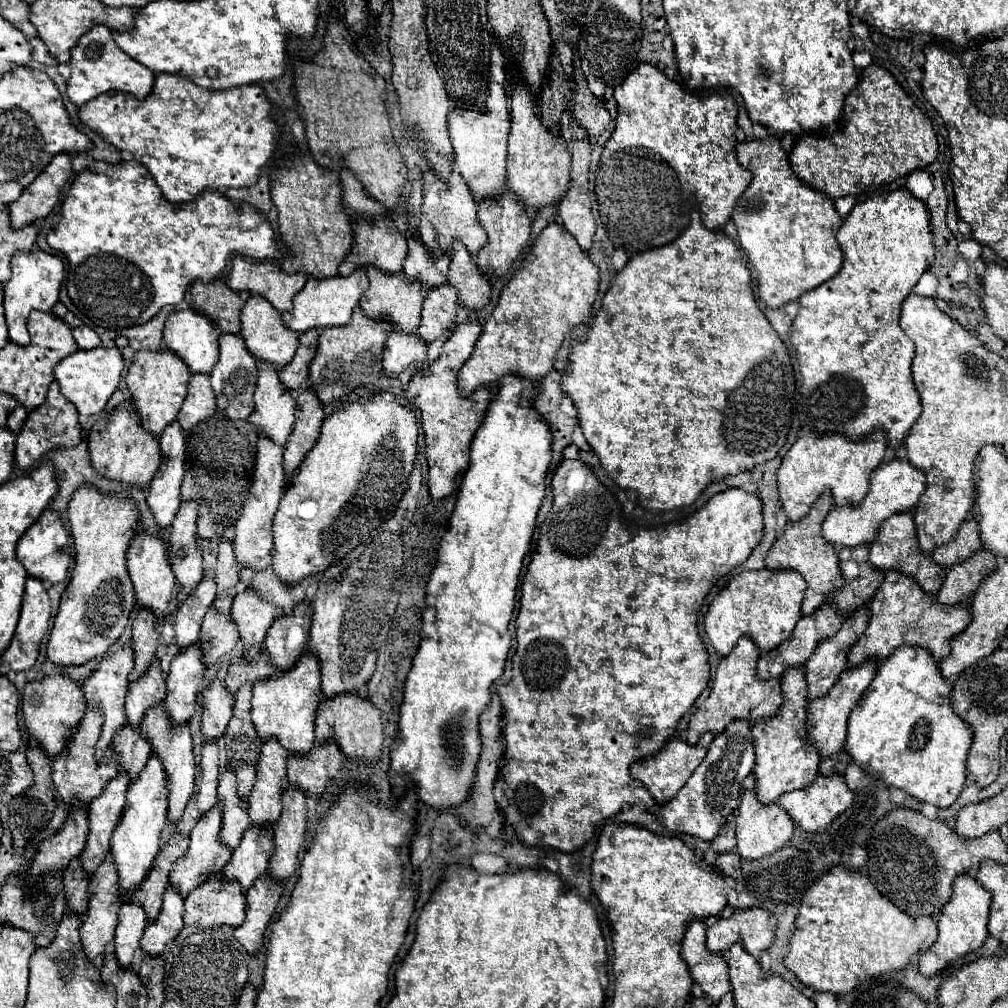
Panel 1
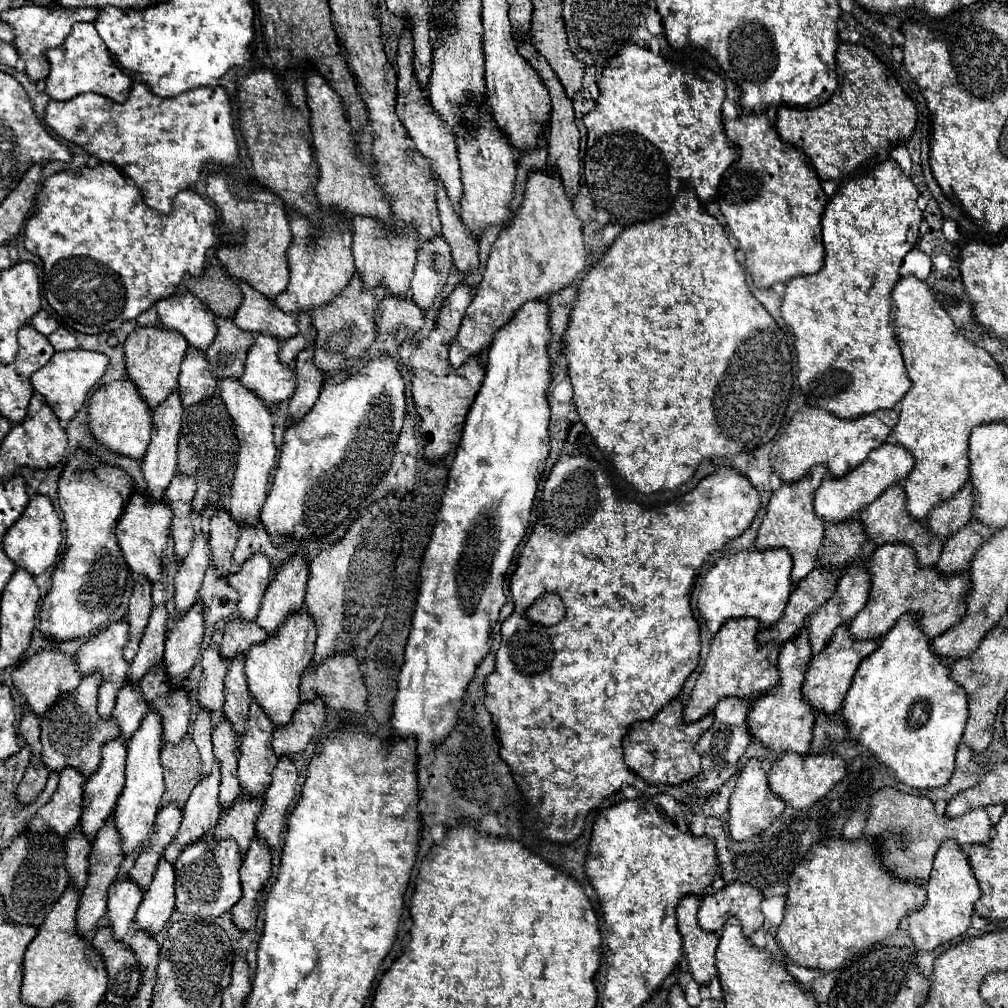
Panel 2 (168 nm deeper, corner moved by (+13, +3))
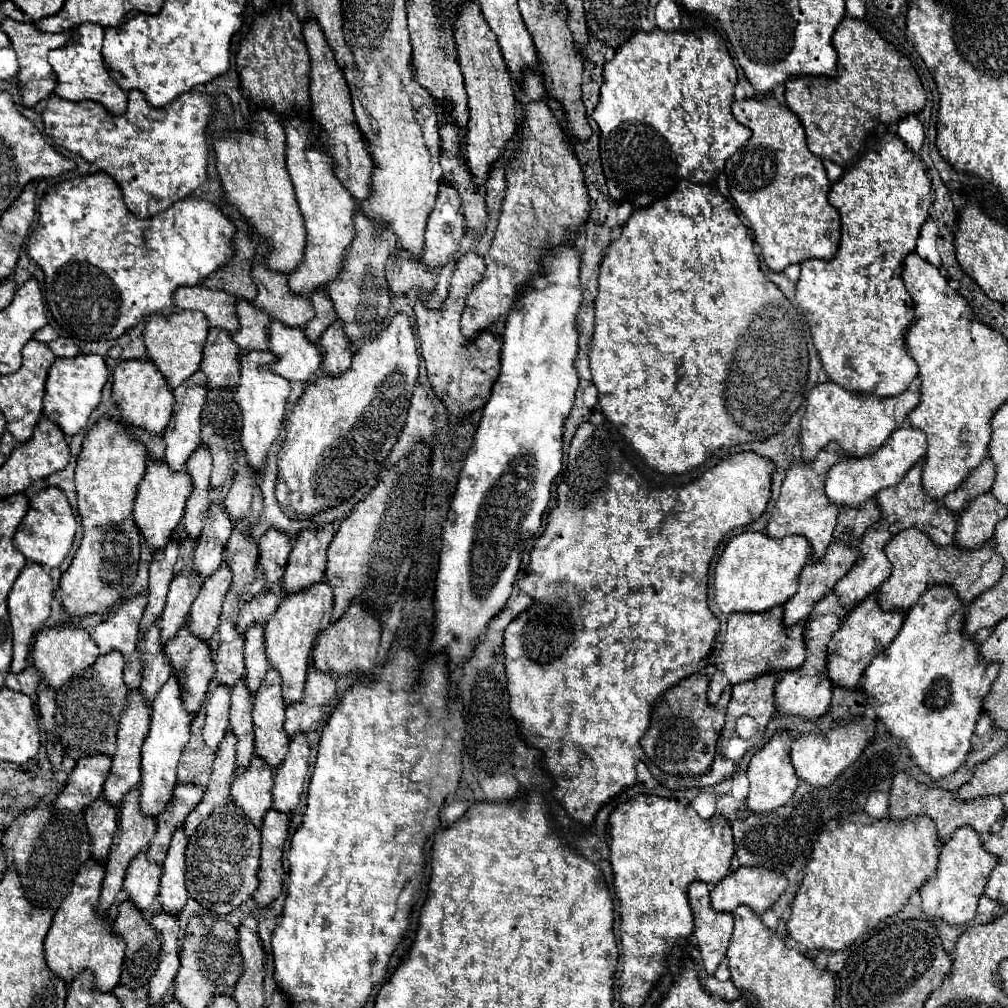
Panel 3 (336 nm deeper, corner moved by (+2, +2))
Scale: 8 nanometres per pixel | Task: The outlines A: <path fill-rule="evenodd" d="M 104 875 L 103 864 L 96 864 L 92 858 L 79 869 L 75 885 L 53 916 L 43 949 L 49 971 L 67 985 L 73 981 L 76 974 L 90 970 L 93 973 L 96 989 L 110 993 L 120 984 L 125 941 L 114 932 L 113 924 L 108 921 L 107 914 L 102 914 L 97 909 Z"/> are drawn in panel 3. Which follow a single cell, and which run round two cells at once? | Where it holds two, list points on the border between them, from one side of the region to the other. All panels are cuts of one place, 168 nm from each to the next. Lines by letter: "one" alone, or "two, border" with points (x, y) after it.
A: one

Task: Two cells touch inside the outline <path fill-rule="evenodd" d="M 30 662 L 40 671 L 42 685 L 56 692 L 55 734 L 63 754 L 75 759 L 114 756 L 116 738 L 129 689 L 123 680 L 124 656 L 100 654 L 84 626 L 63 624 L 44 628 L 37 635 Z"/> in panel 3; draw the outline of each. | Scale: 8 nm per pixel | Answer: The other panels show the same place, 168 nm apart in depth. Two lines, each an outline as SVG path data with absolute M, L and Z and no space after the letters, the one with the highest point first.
M63 624L41 630L34 641L30 662L40 671L42 685L57 692L69 684L73 677L91 668L99 655L100 650L84 626Z
M119 652L101 654L91 668L76 675L55 696L55 734L63 754L75 759L114 756L116 738L129 689L123 680L124 656Z

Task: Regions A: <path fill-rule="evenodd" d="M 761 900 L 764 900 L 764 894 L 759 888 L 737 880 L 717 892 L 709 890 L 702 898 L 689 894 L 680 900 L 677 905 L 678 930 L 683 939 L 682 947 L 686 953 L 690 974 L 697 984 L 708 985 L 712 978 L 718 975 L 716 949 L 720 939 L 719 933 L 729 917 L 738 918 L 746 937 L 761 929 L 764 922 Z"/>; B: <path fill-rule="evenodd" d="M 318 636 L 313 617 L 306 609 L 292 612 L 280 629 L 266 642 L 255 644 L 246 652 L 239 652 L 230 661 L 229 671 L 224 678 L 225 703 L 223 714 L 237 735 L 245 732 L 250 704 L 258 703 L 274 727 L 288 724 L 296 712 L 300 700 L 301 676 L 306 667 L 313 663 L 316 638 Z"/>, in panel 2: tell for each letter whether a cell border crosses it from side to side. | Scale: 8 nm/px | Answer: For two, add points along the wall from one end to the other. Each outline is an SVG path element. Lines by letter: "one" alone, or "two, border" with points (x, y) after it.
A: two, border (701, 898), (697, 910), (697, 922), (703, 929), (718, 934)
B: two, border (246, 653), (244, 660), (245, 678), (253, 701)

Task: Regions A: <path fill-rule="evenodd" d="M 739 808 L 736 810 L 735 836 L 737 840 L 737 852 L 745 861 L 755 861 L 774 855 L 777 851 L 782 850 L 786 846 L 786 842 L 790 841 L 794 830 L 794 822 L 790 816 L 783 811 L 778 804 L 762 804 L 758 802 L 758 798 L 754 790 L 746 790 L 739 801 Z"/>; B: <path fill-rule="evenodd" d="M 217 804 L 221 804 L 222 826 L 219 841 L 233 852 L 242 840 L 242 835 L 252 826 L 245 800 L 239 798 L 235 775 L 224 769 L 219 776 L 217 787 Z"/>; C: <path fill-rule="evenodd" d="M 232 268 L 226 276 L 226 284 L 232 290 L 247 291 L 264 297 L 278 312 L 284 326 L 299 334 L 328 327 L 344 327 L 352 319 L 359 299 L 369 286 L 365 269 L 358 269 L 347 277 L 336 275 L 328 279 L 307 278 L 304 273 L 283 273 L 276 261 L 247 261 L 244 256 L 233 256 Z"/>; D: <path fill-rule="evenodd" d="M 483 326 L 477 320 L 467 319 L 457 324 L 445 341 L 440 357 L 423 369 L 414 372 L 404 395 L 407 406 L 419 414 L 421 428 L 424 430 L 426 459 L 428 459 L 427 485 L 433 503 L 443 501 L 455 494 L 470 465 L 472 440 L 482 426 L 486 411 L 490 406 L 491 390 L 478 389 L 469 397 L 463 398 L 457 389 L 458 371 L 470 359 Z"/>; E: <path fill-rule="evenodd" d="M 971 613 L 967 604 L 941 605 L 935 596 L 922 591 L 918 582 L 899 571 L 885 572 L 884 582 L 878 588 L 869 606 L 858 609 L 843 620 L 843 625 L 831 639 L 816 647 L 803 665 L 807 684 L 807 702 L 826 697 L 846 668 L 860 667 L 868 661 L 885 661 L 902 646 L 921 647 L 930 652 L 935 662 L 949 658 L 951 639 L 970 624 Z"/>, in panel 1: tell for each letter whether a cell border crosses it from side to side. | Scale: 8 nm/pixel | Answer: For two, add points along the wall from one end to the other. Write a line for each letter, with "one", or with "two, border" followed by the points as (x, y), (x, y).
A: one
B: one
C: two, border (307, 278), (303, 286), (293, 296), (292, 307), (288, 311), (281, 313)
D: one
E: two, border (869, 606), (867, 627), (849, 649), (846, 656), (847, 667)

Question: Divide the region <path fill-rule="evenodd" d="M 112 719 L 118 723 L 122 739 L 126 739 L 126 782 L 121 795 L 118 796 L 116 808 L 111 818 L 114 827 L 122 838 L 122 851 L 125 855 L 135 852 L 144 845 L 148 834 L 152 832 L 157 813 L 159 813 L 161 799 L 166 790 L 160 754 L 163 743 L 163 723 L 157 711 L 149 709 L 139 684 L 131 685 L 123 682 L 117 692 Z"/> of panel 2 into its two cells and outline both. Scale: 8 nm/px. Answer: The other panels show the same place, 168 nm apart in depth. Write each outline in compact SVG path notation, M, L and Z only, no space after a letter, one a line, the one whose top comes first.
M124 681L120 691L117 692L111 717L118 723L122 739L132 739L133 733L140 728L141 720L149 710L139 684L131 685Z
M150 709L141 720L140 728L132 739L126 739L126 782L121 795L118 796L116 808L111 818L114 827L122 838L122 851L125 855L135 852L144 845L148 834L152 832L157 813L159 813L161 799L166 790L160 754L163 743L163 723L157 711Z

